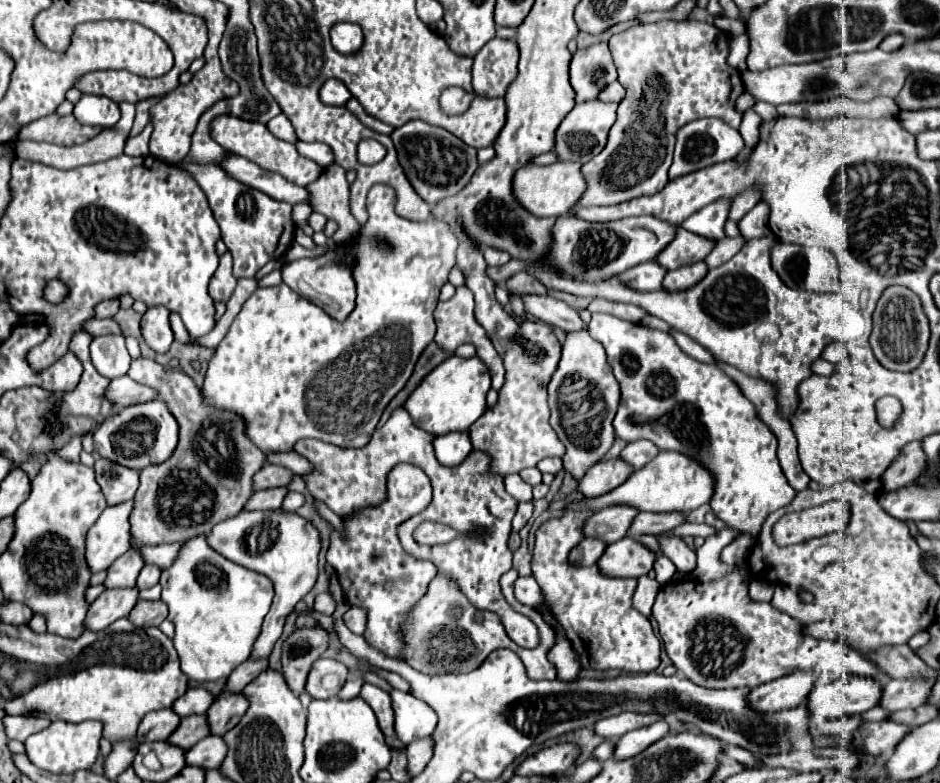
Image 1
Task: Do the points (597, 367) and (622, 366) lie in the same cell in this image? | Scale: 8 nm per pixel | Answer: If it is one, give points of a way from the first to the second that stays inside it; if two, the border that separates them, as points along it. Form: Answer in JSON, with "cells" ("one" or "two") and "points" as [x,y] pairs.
{"cells":"two","points":[[586,328],[589,335],[599,341],[605,348],[607,361],[611,366],[615,379],[619,382],[620,401],[617,414],[612,422],[616,438]]}

